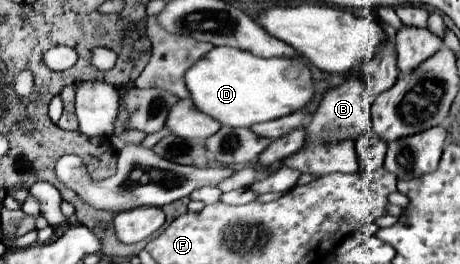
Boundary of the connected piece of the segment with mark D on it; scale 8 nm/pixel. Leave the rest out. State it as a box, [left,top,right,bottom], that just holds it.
[184,46,314,126]

